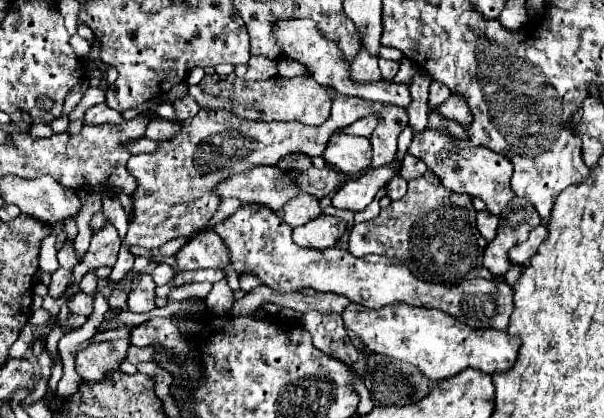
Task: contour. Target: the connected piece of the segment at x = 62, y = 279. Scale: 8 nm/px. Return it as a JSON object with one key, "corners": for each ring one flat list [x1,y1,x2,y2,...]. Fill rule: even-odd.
{"corners":[[60,266,60,268,52,274,52,282,50,282,50,292,48,292,48,294,54,296,54,298,62,296,62,292,68,288,70,280,72,280,72,270]]}

